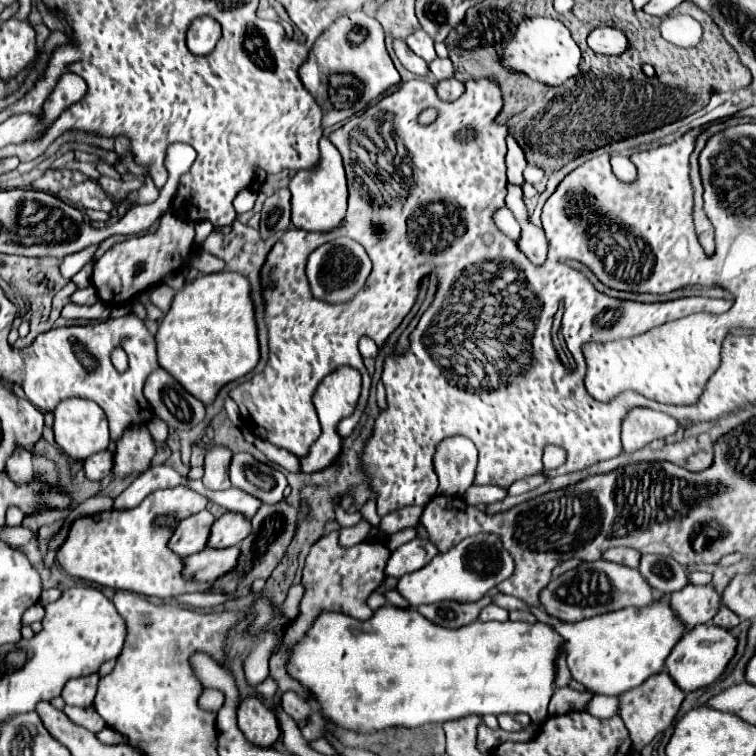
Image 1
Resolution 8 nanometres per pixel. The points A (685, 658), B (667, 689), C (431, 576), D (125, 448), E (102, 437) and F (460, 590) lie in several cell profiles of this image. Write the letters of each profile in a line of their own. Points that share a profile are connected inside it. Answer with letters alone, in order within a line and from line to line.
A
B
C F
D
E

